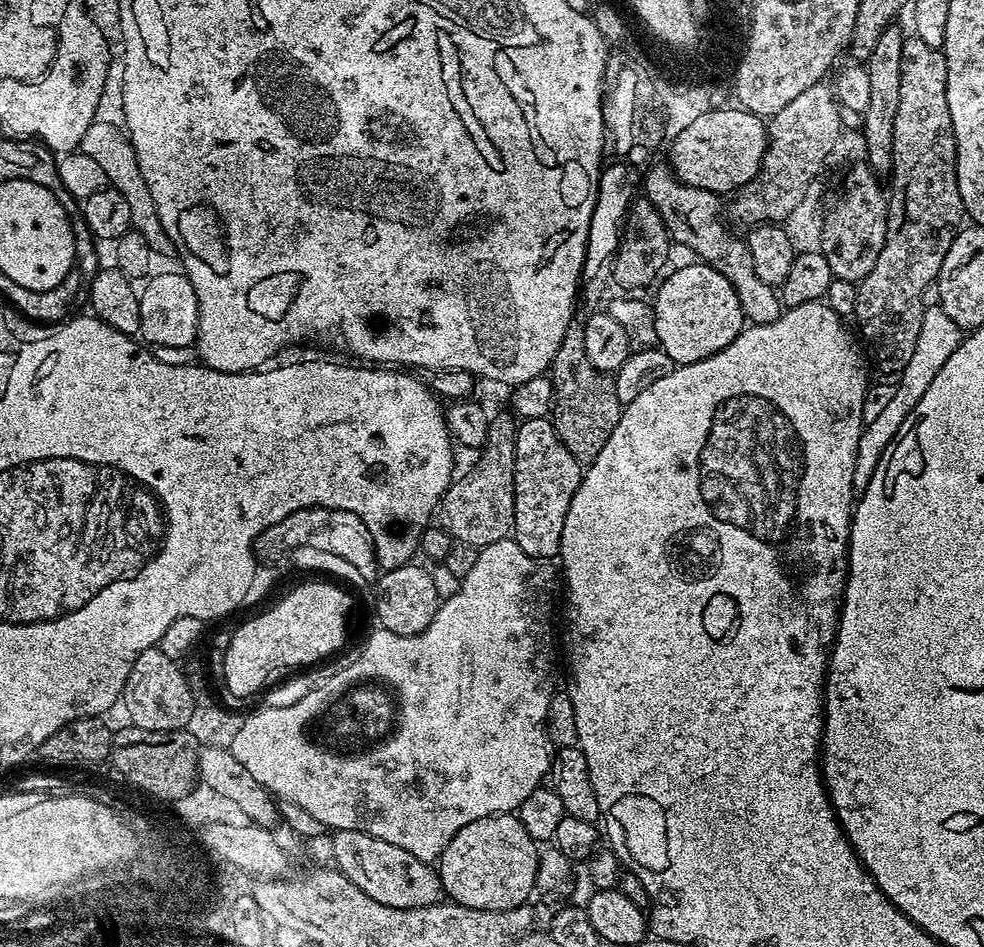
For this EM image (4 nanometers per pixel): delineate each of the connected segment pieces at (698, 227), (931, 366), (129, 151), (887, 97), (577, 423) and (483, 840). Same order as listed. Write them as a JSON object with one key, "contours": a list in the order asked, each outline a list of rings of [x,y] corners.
{"contours":[[[[667,163],[656,164],[648,173],[646,171],[643,173],[642,192],[646,199],[658,210],[658,214],[662,214],[662,222],[666,226],[669,237],[675,243],[677,240],[682,247],[689,248],[696,255],[693,257],[699,258],[714,270],[718,270],[718,274],[723,274],[725,278],[729,279],[730,286],[734,286],[734,290],[738,294],[738,300],[742,302],[742,314],[749,325],[774,322],[780,316],[782,305],[777,289],[773,285],[762,282],[762,278],[758,278],[758,274],[754,270],[752,255],[748,249],[747,239],[740,237],[739,240],[724,225],[724,204],[720,201],[723,199],[717,193],[682,183],[676,179],[671,167]]],[[[925,308],[922,318],[922,331],[918,333],[918,343],[914,345],[914,354],[910,362],[906,362],[906,370],[902,370],[902,382],[898,383],[896,388],[891,389],[888,401],[876,412],[876,417],[869,419],[865,423],[860,437],[858,438],[858,454],[856,455],[856,465],[854,466],[854,486],[853,493],[859,494],[865,492],[870,486],[870,478],[878,466],[880,459],[889,451],[890,445],[900,435],[900,428],[906,422],[906,418],[918,406],[918,398],[926,394],[930,382],[934,382],[938,370],[946,366],[946,358],[958,350],[962,339],[962,330],[958,322],[946,314],[946,310],[941,308]]],[[[97,118],[93,120],[90,126],[86,126],[86,134],[82,134],[82,142],[79,151],[86,153],[98,166],[102,166],[102,171],[106,173],[109,185],[126,198],[130,206],[130,218],[132,219],[132,228],[152,247],[153,253],[173,251],[172,240],[162,230],[162,222],[158,218],[158,210],[154,198],[150,198],[150,189],[146,187],[146,178],[142,178],[142,170],[138,166],[136,151],[129,140],[127,131],[119,123],[111,124],[108,120]]],[[[893,26],[884,31],[864,64],[866,74],[870,74],[870,106],[863,113],[864,152],[868,155],[868,167],[877,174],[888,174],[892,170],[894,114],[898,114],[898,98],[902,95],[902,46],[906,39],[898,28]]],[[[573,318],[568,323],[562,346],[558,346],[558,354],[554,354],[550,369],[552,388],[556,391],[556,401],[552,404],[550,419],[562,446],[574,454],[574,458],[582,466],[590,465],[598,454],[602,454],[602,446],[614,434],[614,426],[618,426],[622,405],[616,393],[615,379],[607,372],[594,370],[590,366],[590,358],[586,356],[584,345],[584,320]]],[[[519,815],[478,818],[478,822],[462,826],[450,838],[450,846],[442,850],[438,871],[445,897],[453,904],[487,912],[508,912],[527,905],[528,895],[532,896],[536,887],[540,855],[537,841],[526,834]]]]}

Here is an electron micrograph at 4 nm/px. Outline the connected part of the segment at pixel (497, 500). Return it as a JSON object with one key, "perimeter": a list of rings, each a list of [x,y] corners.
{"perimeter":[[[511,411],[500,412],[493,415],[488,422],[488,433],[482,447],[481,455],[476,460],[476,465],[469,472],[464,472],[455,477],[448,485],[447,492],[440,502],[439,511],[444,512],[442,527],[452,535],[453,541],[465,544],[474,549],[482,549],[499,540],[507,540],[513,535],[512,523],[514,522],[514,458],[516,457],[516,429],[518,420]]]}

